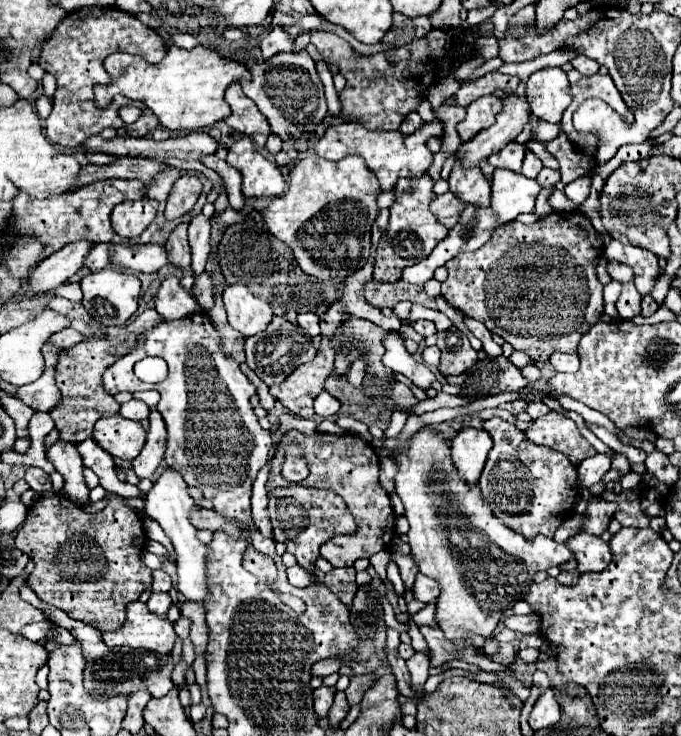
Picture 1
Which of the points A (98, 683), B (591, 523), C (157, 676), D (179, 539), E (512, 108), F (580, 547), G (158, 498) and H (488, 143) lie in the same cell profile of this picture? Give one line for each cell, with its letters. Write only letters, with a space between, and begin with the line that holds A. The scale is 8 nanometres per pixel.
A C
B
D G
E H
F

